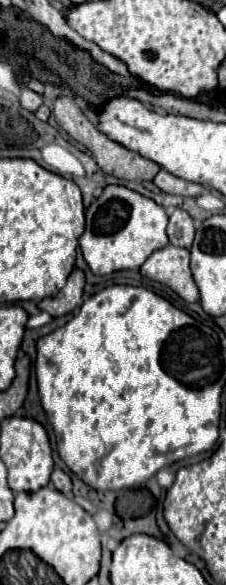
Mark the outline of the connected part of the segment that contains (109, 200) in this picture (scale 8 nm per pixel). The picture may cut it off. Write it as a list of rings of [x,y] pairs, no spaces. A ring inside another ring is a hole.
[[[106,186],[102,196],[96,198],[92,202],[92,206],[86,210],[86,230],[80,238],[82,256],[94,274],[110,274],[116,270],[140,268],[152,252],[156,252],[168,244],[166,226],[168,226],[168,214],[154,200],[150,200],[134,190],[128,190],[124,186]]]

